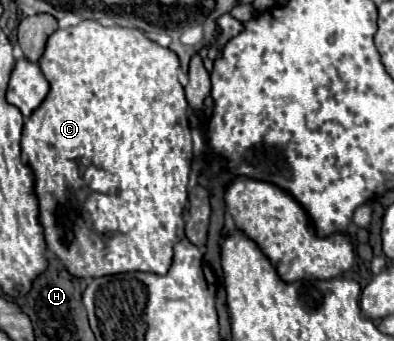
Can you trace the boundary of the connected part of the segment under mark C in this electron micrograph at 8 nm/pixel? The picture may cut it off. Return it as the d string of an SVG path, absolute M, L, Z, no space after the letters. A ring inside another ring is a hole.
M83 21L75 27L57 29L45 47L43 57L39 59L39 67L49 81L51 89L45 101L39 105L37 111L25 121L21 149L23 157L31 165L35 173L35 193L39 199L39 223L45 233L47 249L65 265L65 269L77 279L89 277L103 277L103 275L117 275L127 271L151 271L165 275L171 259L173 259L173 245L185 235L183 223L183 207L187 203L187 183L191 173L191 159L193 159L193 141L187 121L187 99L185 91L179 83L179 59L171 49L165 49L151 41L143 31L131 27L103 27L97 21Z

